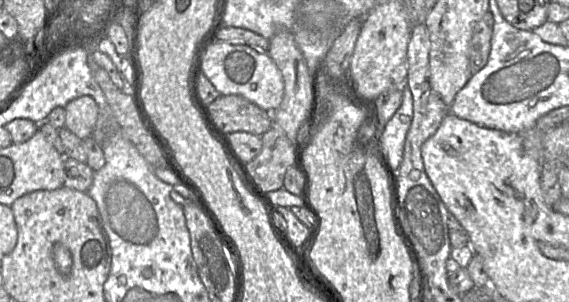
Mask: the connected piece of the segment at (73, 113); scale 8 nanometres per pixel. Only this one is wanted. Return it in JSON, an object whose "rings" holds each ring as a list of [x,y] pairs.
{"rings":[[[81,96],[65,106],[65,128],[81,140],[90,137],[98,118],[98,105],[91,96]]]}

